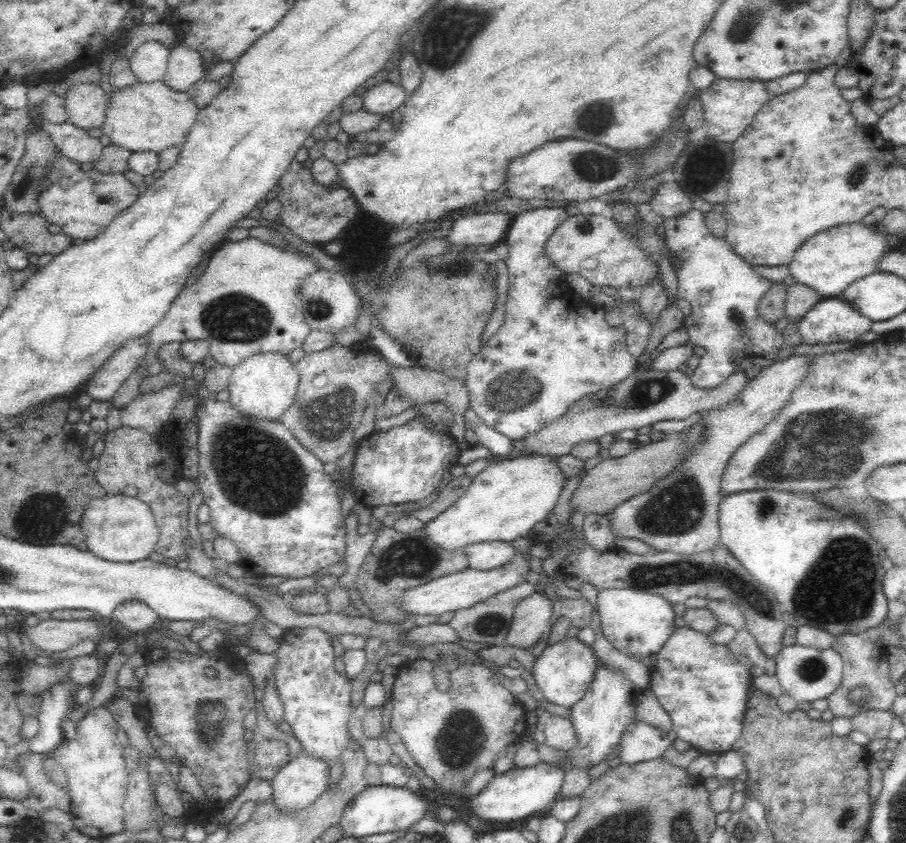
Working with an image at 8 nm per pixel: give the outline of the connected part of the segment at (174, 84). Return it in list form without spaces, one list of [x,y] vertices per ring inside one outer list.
[[[182,42],[169,49],[167,69],[162,80],[168,88],[184,92],[195,82],[206,78],[206,72],[200,53]]]

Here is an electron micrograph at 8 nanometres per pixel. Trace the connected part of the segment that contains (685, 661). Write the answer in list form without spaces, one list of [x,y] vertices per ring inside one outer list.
[[[687,627],[677,628],[654,657],[652,678],[649,687],[660,706],[669,714],[676,738],[688,742],[691,748],[703,753],[722,754],[733,749],[740,738],[748,701],[752,688],[751,672],[744,666],[727,646],[720,646],[709,636]]]

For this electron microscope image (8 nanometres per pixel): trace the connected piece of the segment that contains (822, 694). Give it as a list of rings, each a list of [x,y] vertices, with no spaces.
[[[792,644],[792,646],[784,646],[775,656],[775,660],[777,667],[775,676],[785,694],[795,702],[812,703],[814,700],[827,698],[842,684],[843,661],[836,650],[832,648],[820,650]]]

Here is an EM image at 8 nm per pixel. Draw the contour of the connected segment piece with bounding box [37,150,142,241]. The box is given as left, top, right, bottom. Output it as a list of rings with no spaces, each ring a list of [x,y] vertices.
[[[59,150],[59,156],[53,161],[51,172],[41,185],[37,197],[41,215],[48,220],[48,223],[59,224],[66,236],[78,241],[93,239],[102,234],[103,230],[114,222],[116,216],[122,214],[124,210],[128,210],[142,195],[142,190],[126,180],[124,173],[100,173],[96,168],[83,172],[81,166],[68,157],[64,157],[64,154]]]

